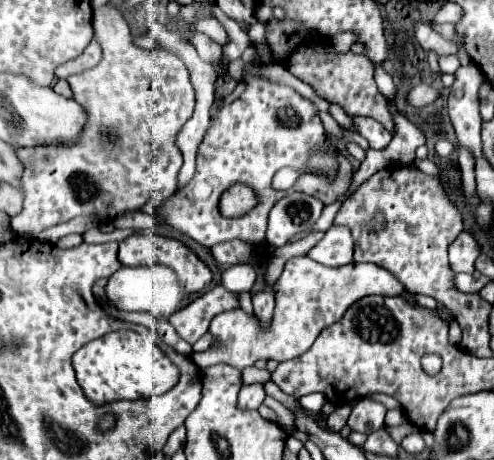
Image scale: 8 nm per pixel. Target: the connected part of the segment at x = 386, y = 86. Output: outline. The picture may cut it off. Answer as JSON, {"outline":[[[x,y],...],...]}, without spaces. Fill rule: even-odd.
{"outline":[[[374,63],[374,67],[376,67],[376,71],[374,71],[376,85],[378,85],[378,89],[382,91],[382,95],[386,95],[386,97],[390,99],[390,103],[392,103],[392,101],[394,101],[396,85],[394,85],[394,81],[392,81],[390,73],[384,69],[384,65],[382,65],[382,63]]]}

